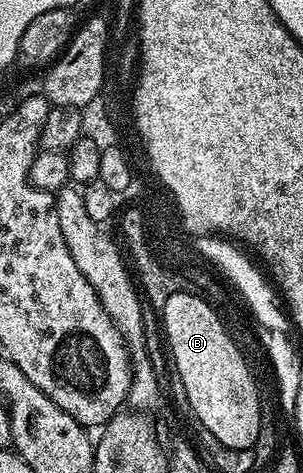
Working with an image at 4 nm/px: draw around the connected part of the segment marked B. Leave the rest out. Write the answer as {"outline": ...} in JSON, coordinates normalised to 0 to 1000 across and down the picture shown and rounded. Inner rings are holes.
{"outline":[[[584,628],[564,630],[561,643],[535,651],[528,670],[535,689],[548,696],[548,723],[561,729],[564,753],[574,755],[574,774],[587,780],[584,805],[614,833],[617,854],[640,882],[752,947],[835,951],[871,890],[871,850],[832,818],[809,776],[759,729],[756,715],[736,706],[719,681],[710,681],[706,664],[640,630]]]}

